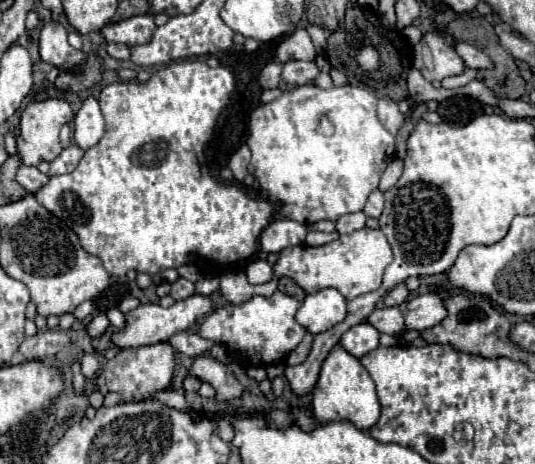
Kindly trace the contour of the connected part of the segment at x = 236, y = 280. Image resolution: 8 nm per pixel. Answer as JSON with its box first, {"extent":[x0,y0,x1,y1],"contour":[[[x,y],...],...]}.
{"extent":[221,271,277,303],"contour":[[[229,271],[221,275],[221,293],[227,303],[245,303],[251,295],[273,295],[277,289],[277,277],[263,285],[249,285],[243,271]]]}

